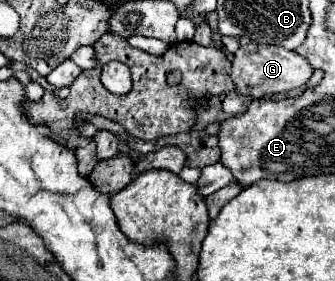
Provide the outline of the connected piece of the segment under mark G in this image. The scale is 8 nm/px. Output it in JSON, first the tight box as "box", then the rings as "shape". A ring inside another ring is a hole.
{"box":[231,43,313,97],"shape":[[[251,43],[247,47],[239,47],[231,61],[231,77],[235,83],[235,91],[247,97],[265,97],[275,93],[285,93],[297,87],[305,87],[313,67],[295,51],[287,51],[277,45],[259,45]]]}

